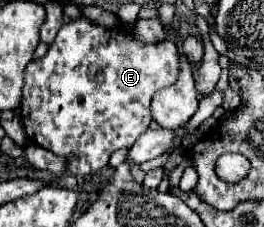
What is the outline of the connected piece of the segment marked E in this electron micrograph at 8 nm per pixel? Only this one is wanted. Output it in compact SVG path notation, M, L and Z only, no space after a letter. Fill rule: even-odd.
M79 17L65 23L43 59L31 61L25 69L23 101L21 101L21 123L31 143L53 151L65 159L65 171L71 175L93 175L109 163L115 149L129 149L141 133L147 131L151 113L149 101L155 91L169 87L177 81L179 59L173 41L157 45L145 45L133 37L131 31L117 27L107 29L89 23Z

